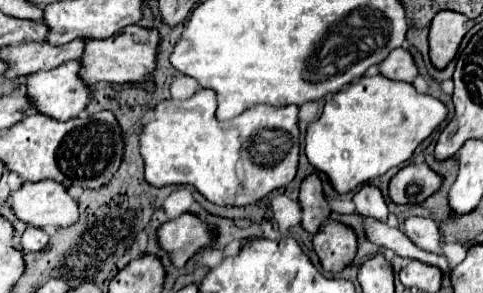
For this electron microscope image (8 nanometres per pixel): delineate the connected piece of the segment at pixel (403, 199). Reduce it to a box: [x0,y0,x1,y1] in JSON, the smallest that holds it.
[388,164,442,204]

